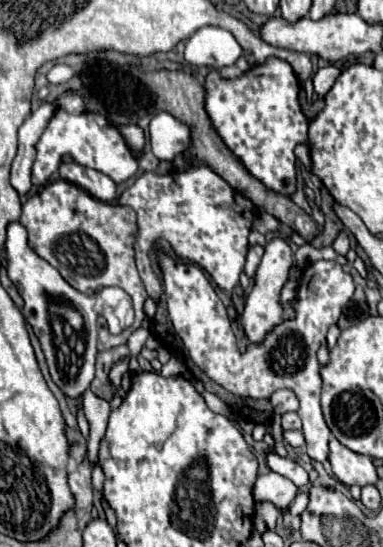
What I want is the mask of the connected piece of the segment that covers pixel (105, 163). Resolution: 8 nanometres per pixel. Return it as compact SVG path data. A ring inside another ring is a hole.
M58 111L54 119L50 119L46 131L36 143L36 161L32 167L32 183L44 185L60 167L62 157L70 155L76 163L84 167L92 167L108 175L114 183L122 183L130 179L138 171L138 161L134 153L130 151L130 145L126 139L122 139L122 133L114 123L110 123L104 115L84 111L80 115L72 115L66 111Z

